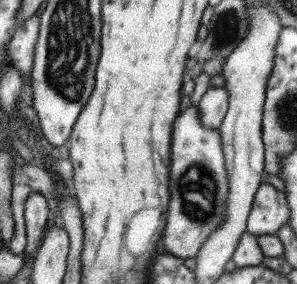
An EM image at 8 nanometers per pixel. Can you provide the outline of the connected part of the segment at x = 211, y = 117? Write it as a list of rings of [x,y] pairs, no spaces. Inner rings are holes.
[[[209,87],[197,103],[200,124],[207,129],[216,129],[227,113],[227,92],[223,87]]]

